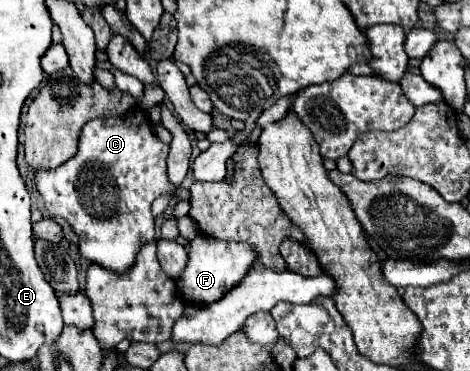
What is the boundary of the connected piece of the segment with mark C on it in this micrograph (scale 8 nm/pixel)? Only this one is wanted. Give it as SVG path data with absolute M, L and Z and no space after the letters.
M138 106L132 112L128 112L124 120L88 122L80 132L78 154L72 160L60 164L60 168L54 168L50 172L36 172L34 180L38 192L46 202L48 212L52 216L64 218L78 234L80 256L114 274L124 274L134 266L140 248L148 242L156 242L154 216L150 206L160 194L174 188L166 178L166 156L168 146L156 140L156 136L152 134L148 114L144 112L144 108Z

